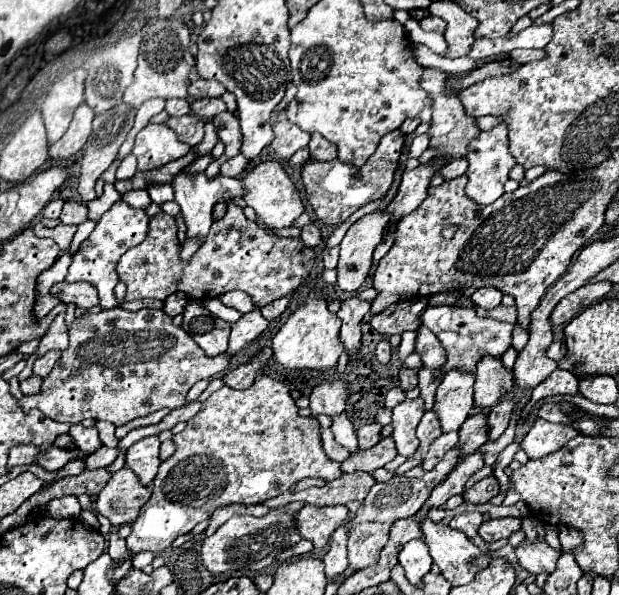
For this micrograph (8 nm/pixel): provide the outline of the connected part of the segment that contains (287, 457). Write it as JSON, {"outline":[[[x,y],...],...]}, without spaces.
{"outline":[[[260,376],[250,388],[234,390],[222,386],[202,402],[200,412],[186,422],[180,434],[172,436],[176,452],[160,464],[154,478],[154,492],[150,500],[142,506],[140,516],[132,522],[132,532],[126,538],[128,548],[136,554],[142,550],[160,552],[170,546],[176,536],[190,532],[198,522],[208,520],[218,506],[228,504],[260,504],[266,498],[274,498],[280,492],[290,490],[298,480],[312,476],[332,482],[342,476],[340,464],[332,462],[320,442],[320,426],[312,418],[300,418],[298,406],[294,404],[286,384],[272,380],[270,376]]]}

